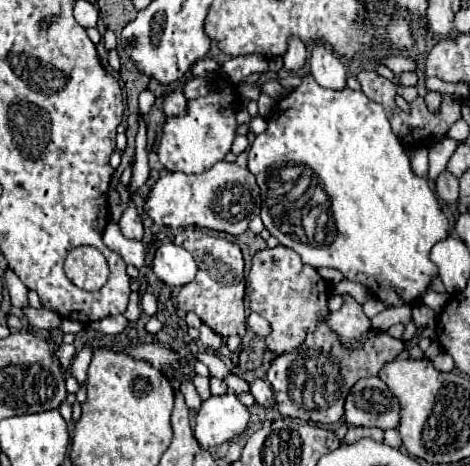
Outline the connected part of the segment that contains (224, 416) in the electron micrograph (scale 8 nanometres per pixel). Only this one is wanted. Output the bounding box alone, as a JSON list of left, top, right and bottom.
[195,394,247,448]

